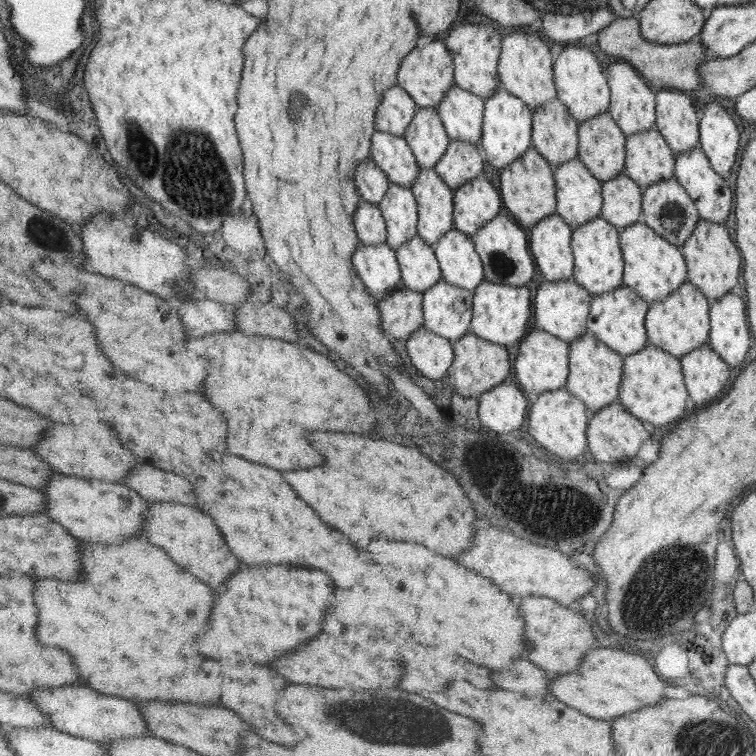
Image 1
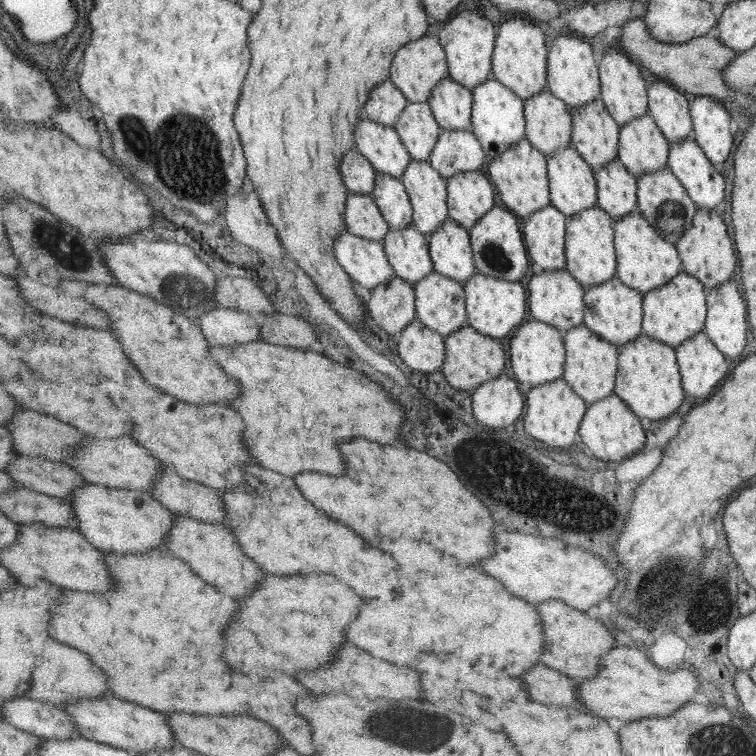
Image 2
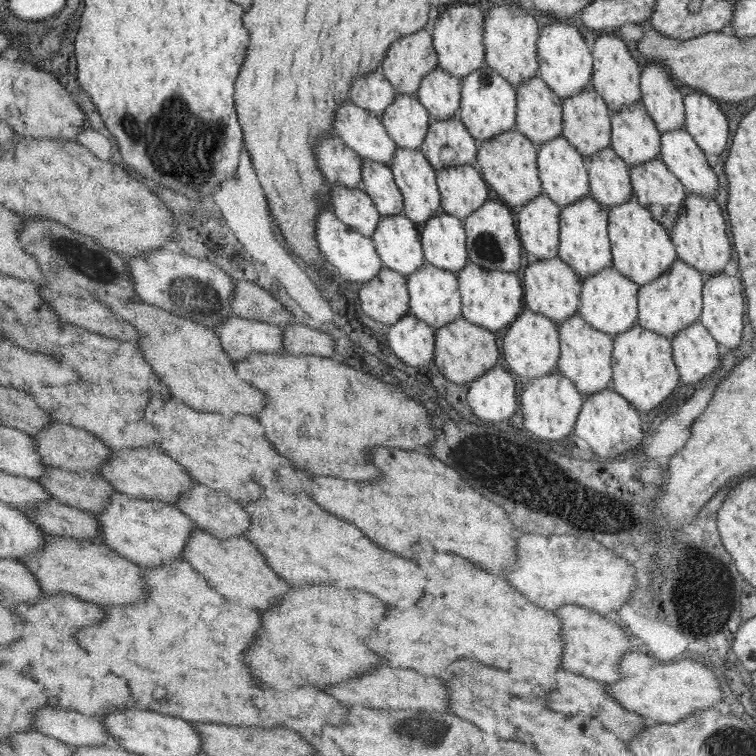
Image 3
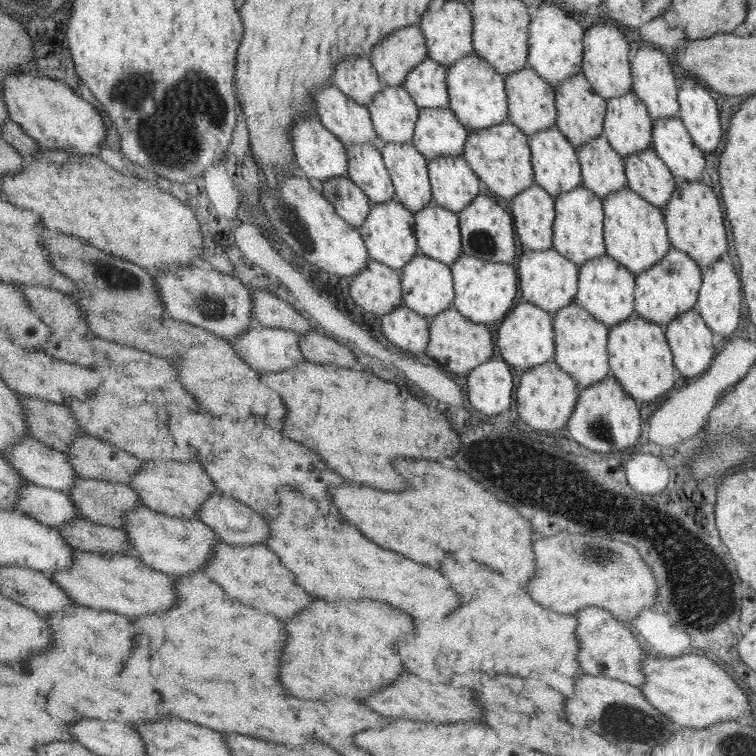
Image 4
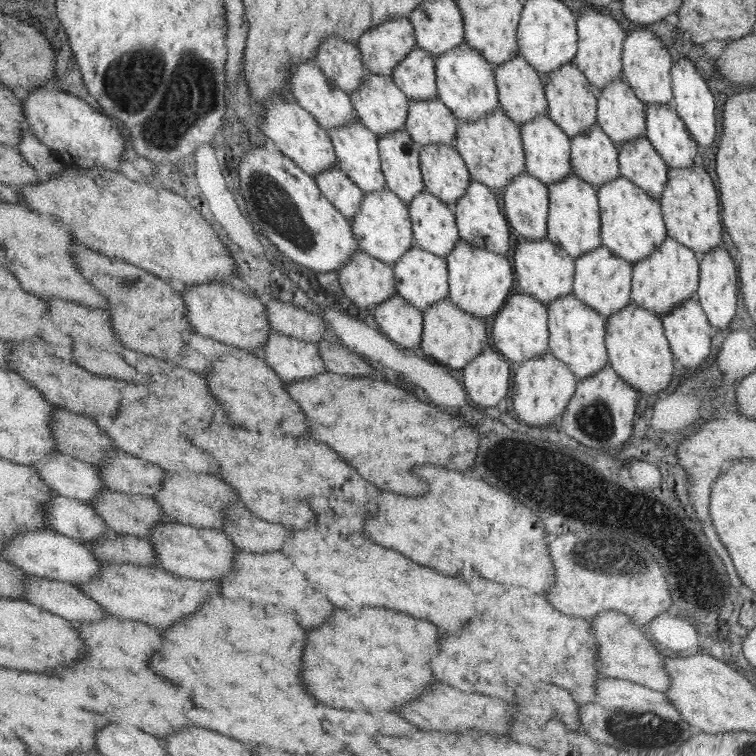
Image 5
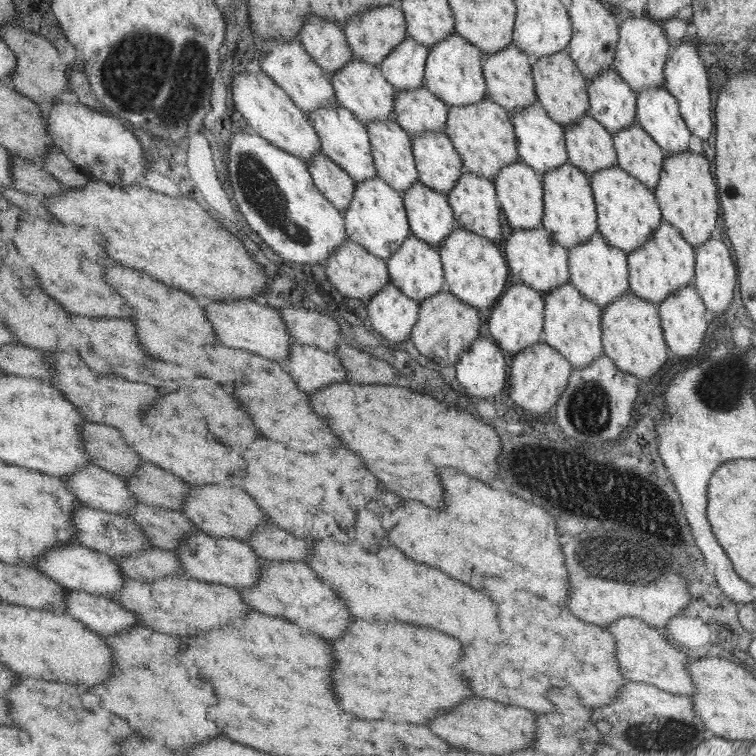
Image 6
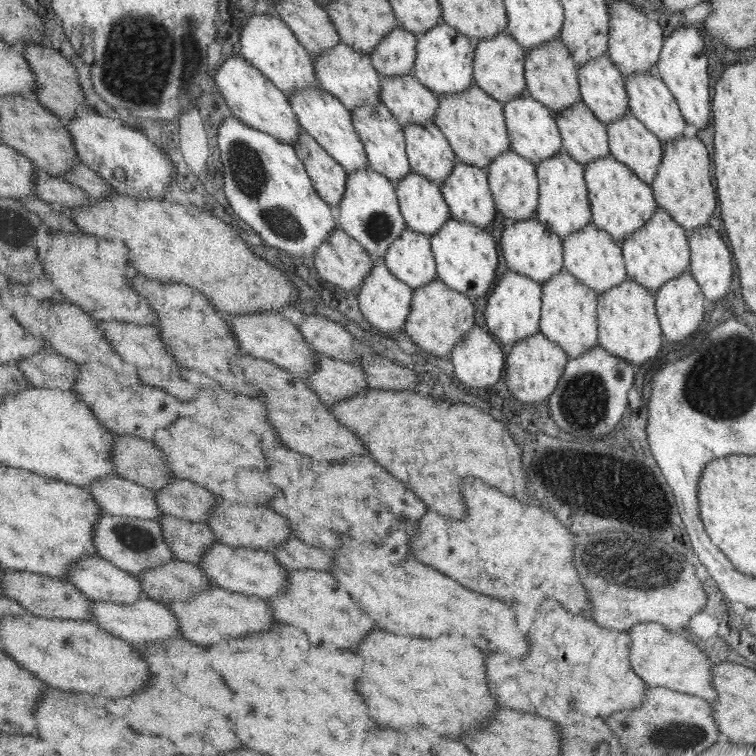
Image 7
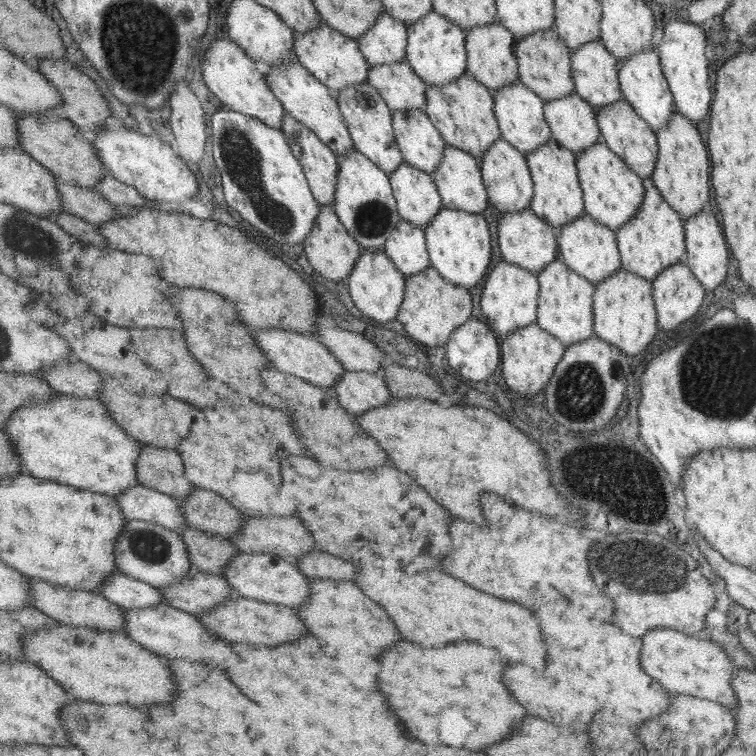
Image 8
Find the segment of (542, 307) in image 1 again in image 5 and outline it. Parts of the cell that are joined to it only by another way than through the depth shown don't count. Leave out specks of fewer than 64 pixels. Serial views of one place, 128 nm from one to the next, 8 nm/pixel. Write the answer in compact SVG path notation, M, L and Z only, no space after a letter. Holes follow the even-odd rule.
M519 237L514 251L517 291L524 292L536 301L550 305L574 291L575 257L548 238L532 240Z

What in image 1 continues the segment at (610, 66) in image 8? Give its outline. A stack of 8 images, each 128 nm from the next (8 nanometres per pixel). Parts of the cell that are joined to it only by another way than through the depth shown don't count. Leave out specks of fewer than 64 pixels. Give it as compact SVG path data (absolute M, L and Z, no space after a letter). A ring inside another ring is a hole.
M657 128L628 136L627 167L624 172L636 184L658 183L674 176L674 154Z

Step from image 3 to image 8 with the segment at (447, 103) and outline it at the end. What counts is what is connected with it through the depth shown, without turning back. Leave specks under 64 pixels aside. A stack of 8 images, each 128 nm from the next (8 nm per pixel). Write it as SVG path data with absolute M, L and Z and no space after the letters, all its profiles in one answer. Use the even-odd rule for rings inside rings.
M386 11L358 38L359 48L372 65L402 62L407 58L410 29Z

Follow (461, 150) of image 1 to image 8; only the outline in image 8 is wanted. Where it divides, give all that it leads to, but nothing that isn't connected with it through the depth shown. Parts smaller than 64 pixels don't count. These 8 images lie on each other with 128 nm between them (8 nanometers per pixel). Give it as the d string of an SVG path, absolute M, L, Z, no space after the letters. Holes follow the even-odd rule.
M406 60L372 65L368 83L376 87L391 110L424 110L427 106L427 83Z

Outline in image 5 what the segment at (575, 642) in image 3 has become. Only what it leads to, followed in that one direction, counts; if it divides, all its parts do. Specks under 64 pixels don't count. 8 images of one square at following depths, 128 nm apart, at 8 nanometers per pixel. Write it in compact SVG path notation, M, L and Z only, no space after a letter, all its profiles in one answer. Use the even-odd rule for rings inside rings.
M602 611L590 622L600 646L597 667L602 677L627 680L662 692L671 686L672 678L667 672L667 664L662 668L660 647L654 648L650 640L644 640L641 626L636 626L631 617L618 611Z

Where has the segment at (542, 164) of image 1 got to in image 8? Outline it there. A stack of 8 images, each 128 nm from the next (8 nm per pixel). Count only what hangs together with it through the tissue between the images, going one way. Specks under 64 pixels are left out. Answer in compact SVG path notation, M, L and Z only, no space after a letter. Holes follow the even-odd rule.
M467 73L451 84L427 84L427 106L424 111L448 145L463 149L477 159L482 158L488 148L502 138L492 91Z

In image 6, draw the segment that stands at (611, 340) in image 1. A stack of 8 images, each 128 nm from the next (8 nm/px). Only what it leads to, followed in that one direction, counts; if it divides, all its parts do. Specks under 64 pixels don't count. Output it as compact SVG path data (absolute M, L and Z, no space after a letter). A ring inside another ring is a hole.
M596 231L587 243L568 249L570 252L570 283L578 289L587 300L594 301L601 310L615 303L628 292L628 270L626 254L623 249L608 243L599 231Z

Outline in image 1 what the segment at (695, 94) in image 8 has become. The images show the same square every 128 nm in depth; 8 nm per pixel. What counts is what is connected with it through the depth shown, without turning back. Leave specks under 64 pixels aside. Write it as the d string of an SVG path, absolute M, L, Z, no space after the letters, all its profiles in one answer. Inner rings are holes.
M719 100L705 104L700 123L700 148L710 157L712 168L728 178L740 150L740 132Z

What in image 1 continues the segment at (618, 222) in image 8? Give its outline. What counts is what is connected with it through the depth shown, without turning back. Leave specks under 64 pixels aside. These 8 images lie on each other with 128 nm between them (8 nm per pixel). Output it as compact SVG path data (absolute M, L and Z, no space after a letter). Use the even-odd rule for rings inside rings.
M644 222L624 228L620 244L623 245L624 260L627 263L624 272L624 285L634 289L648 304L661 302L669 298L686 283L686 260L676 245L666 241L655 229Z

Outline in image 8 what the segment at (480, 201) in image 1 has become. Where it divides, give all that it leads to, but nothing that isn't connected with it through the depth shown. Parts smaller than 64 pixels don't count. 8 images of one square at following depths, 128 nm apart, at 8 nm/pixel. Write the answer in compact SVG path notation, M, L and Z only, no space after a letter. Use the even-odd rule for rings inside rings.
M396 110L394 127L406 163L431 174L443 162L447 141L424 110Z

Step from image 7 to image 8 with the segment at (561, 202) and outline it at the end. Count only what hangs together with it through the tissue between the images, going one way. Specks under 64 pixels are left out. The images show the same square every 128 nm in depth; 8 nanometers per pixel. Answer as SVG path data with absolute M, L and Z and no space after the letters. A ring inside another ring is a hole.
M552 139L551 142L534 152L528 152L525 156L535 181L535 196L530 209L536 216L542 217L548 224L558 229L585 214L586 201L583 199L583 189L579 181L578 157L571 149L564 148L558 141Z

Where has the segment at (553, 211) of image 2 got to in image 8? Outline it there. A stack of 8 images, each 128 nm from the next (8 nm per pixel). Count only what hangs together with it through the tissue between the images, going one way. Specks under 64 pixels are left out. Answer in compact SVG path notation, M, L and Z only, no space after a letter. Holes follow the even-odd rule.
M500 138L488 148L486 154L480 158L483 168L483 183L487 185L488 196L492 204L502 213L520 212L530 208L535 196L535 181L531 175L527 157L508 141Z

